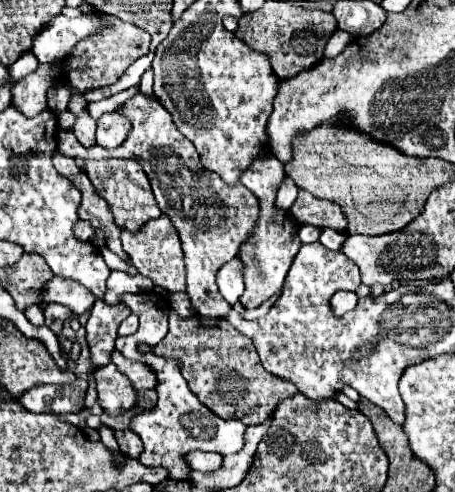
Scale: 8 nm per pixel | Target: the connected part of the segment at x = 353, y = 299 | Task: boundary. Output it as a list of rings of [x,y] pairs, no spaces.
[[[337,291],[331,297],[331,313],[335,313],[335,317],[341,317],[343,313],[349,313],[357,307],[357,295],[353,291]]]

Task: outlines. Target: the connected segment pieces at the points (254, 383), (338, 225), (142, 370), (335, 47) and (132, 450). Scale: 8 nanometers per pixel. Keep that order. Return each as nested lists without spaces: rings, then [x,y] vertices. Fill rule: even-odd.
[[[171,309],[169,331],[157,347],[151,347],[151,351],[159,357],[177,361],[191,391],[221,419],[239,419],[247,425],[263,423],[283,399],[297,393],[293,383],[263,369],[251,339],[231,327],[225,319],[201,315],[181,319],[177,311]]]
[[[299,189],[299,197],[291,207],[291,215],[299,223],[309,223],[315,227],[331,227],[339,233],[347,231],[347,217],[339,209],[339,205],[335,205],[333,201],[317,199],[305,189]]]
[[[117,349],[111,353],[111,363],[115,363],[117,369],[125,373],[125,377],[131,381],[131,385],[137,391],[145,391],[145,389],[155,387],[155,375],[151,375],[151,369],[143,367],[143,363],[125,359]]]
[[[337,29],[337,31],[329,37],[329,51],[325,51],[325,57],[335,57],[335,55],[339,55],[339,53],[343,51],[343,47],[345,47],[351,39],[353,39],[353,37],[347,35],[347,31]]]
[[[118,430],[115,432],[115,438],[119,447],[123,447],[123,451],[127,451],[127,455],[137,457],[139,455],[139,447],[141,447],[141,439],[133,433],[133,431]]]

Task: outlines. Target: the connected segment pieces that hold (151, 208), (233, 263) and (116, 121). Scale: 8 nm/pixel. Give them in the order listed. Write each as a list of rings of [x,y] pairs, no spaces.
[[[103,159],[99,163],[87,161],[85,173],[89,175],[95,191],[99,191],[99,195],[103,195],[103,199],[107,199],[109,209],[119,227],[137,231],[143,223],[147,223],[147,219],[161,215],[161,209],[157,207],[155,197],[151,193],[149,179],[137,159]]]
[[[239,253],[219,269],[217,285],[219,285],[221,295],[231,305],[241,297],[241,293],[243,293],[243,261],[241,261]]]
[[[105,113],[97,121],[97,145],[105,149],[115,149],[127,139],[129,129],[131,127],[127,127],[127,119],[115,113]]]

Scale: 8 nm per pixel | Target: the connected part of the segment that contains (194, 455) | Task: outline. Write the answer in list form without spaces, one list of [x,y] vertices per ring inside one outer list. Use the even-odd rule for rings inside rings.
[[[191,451],[187,455],[187,463],[201,473],[213,473],[217,469],[221,469],[223,465],[223,455],[219,453],[203,453],[203,451]]]

